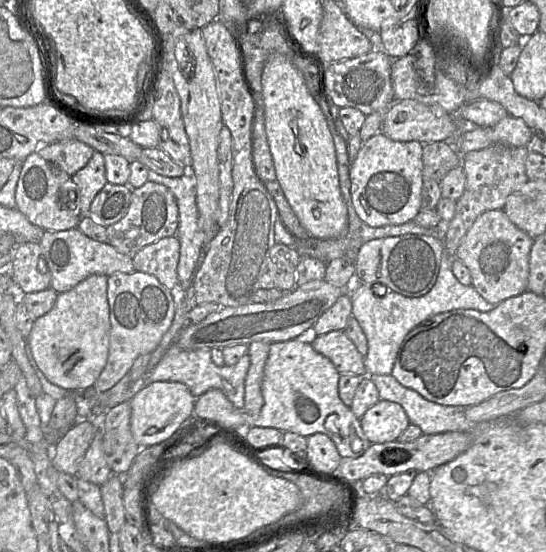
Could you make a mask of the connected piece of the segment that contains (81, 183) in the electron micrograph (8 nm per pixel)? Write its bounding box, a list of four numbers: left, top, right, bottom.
[71,151,107,216]

